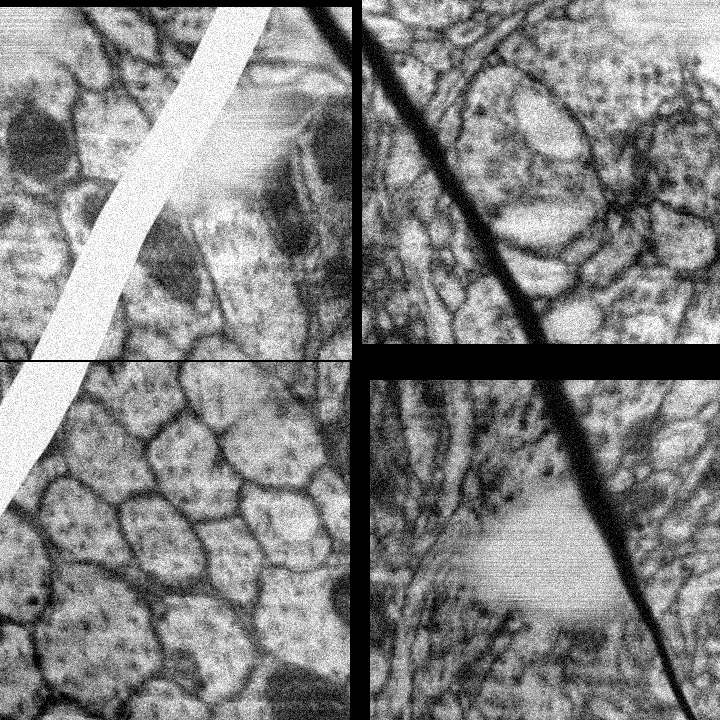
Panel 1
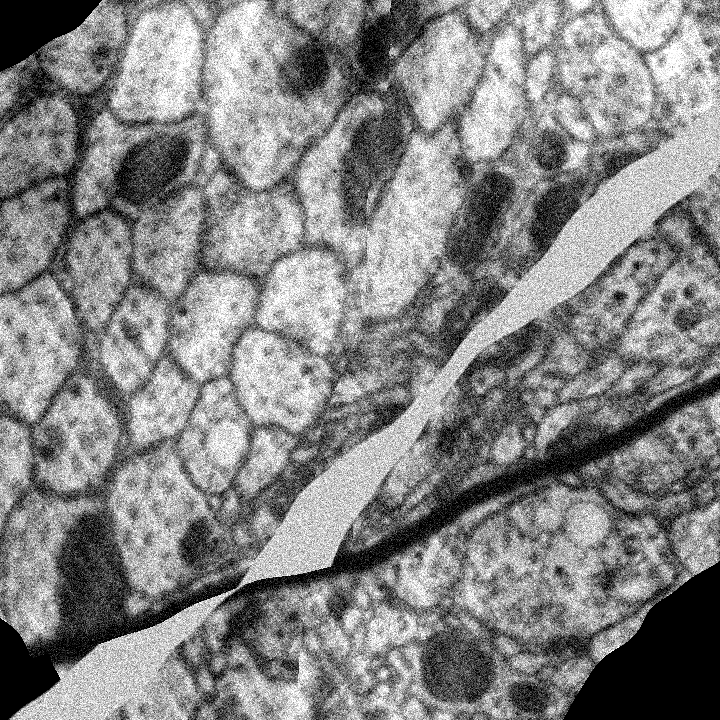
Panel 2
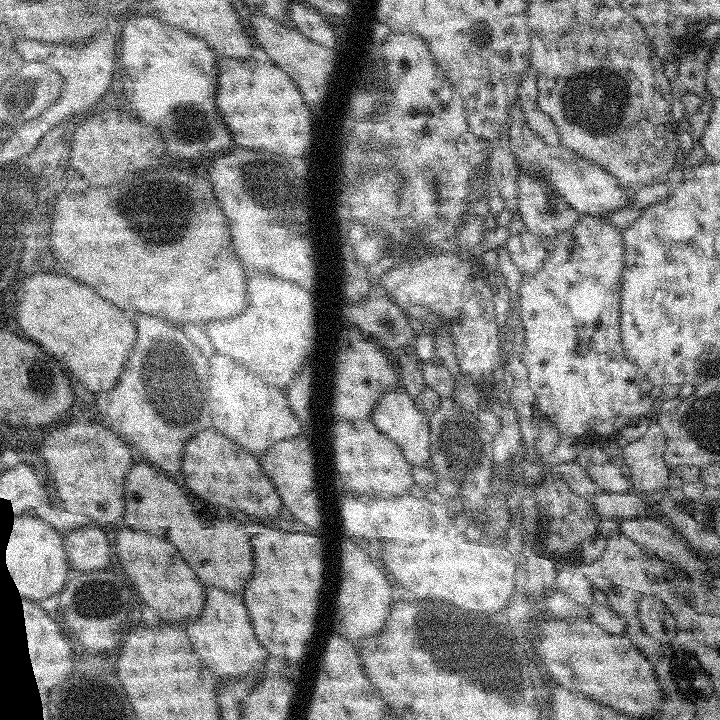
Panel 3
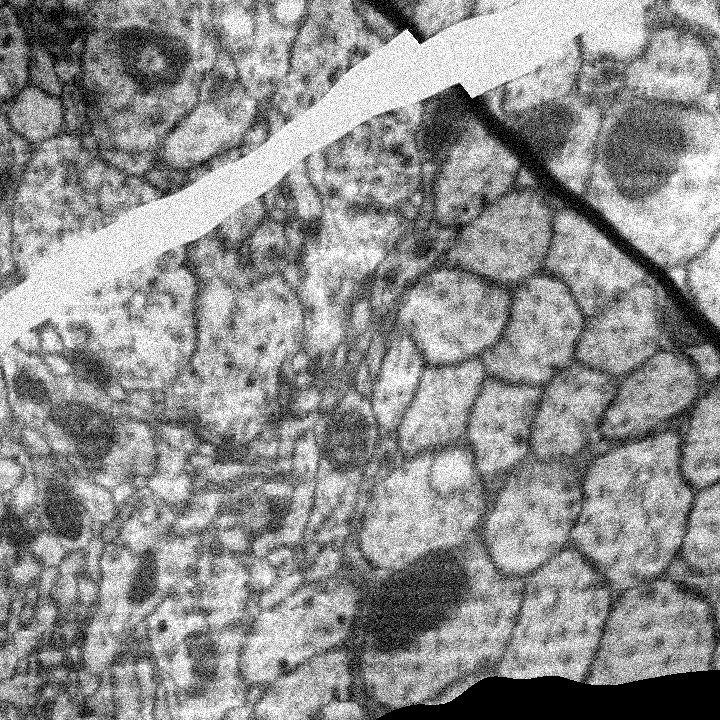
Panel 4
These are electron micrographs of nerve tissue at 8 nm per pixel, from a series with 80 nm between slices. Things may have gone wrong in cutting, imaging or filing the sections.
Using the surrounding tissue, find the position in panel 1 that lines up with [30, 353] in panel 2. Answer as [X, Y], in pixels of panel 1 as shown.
[98, 624]

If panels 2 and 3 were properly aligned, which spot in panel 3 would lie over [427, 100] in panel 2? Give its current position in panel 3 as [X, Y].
[295, 140]

